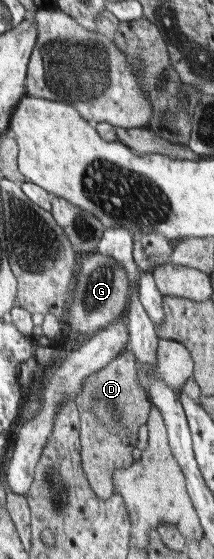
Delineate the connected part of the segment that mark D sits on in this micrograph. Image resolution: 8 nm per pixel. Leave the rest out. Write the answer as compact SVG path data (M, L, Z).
M133 351L120 352L106 367L83 381L82 391L75 395L81 414L81 461L98 497L108 500L114 491L114 472L134 462L132 449L138 443L138 428L147 423L153 408L148 395L138 383L137 359Z

